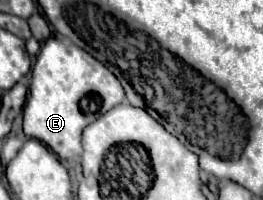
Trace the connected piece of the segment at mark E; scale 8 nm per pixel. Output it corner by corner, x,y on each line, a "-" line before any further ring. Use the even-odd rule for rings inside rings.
48,39
42,43
36,65
32,67
30,95
24,105
24,135
48,145
60,161
68,161
82,153
82,129
124,99
120,81
90,53
72,43

